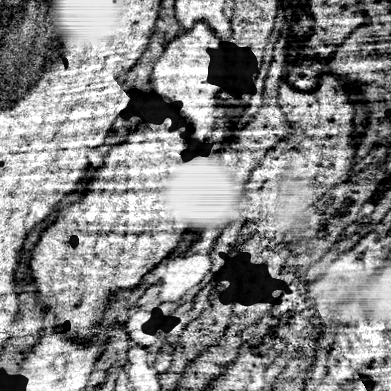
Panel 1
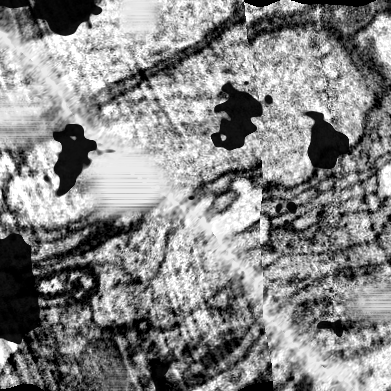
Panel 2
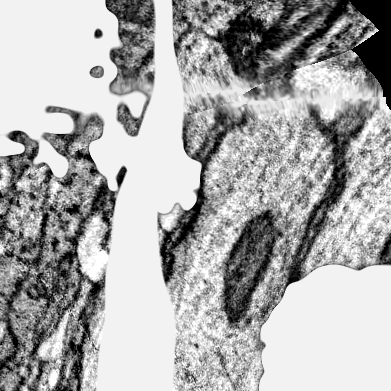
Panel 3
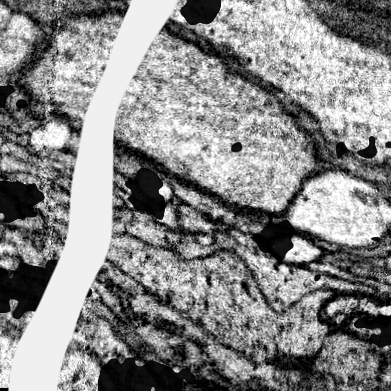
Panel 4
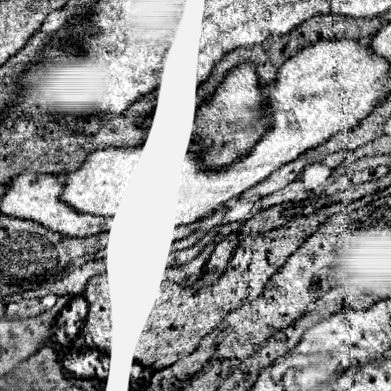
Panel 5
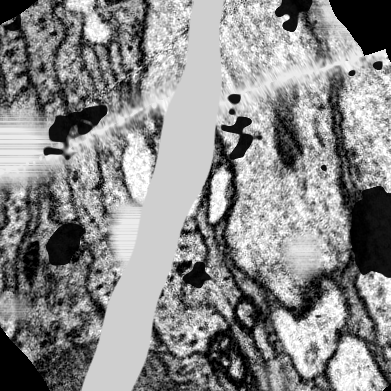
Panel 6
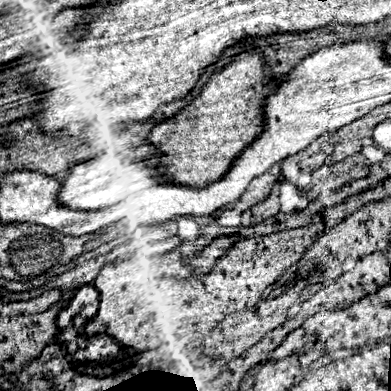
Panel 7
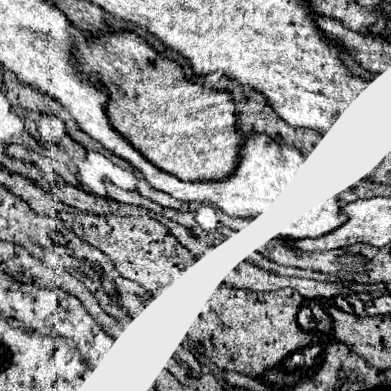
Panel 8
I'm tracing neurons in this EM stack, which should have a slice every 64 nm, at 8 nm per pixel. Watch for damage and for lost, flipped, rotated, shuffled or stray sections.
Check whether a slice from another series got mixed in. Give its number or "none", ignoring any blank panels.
none

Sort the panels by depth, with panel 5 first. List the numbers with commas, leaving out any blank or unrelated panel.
5, 7, 8, 1, 4, 2, 6, 3

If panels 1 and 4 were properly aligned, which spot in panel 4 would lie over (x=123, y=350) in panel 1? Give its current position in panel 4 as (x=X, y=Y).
(x=23, y=122)

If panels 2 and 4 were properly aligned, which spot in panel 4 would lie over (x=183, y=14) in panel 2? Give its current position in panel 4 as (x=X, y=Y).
(x=246, y=29)

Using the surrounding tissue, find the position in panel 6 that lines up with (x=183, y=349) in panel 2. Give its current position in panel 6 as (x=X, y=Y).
(x=54, y=294)

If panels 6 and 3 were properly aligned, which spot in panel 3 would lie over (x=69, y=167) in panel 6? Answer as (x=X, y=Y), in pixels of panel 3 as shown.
(x=15, y=207)

